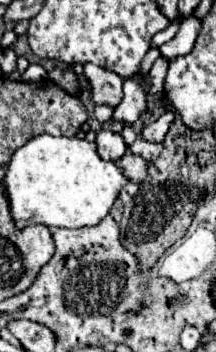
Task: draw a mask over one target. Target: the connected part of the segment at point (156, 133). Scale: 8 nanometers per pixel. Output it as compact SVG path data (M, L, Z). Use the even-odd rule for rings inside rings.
M165 112L165 114L159 116L153 124L149 124L149 126L141 132L141 136L143 136L145 140L149 140L149 142L163 142L167 130L169 130L171 124L173 124L173 120L175 120L175 114L173 114L173 112Z

